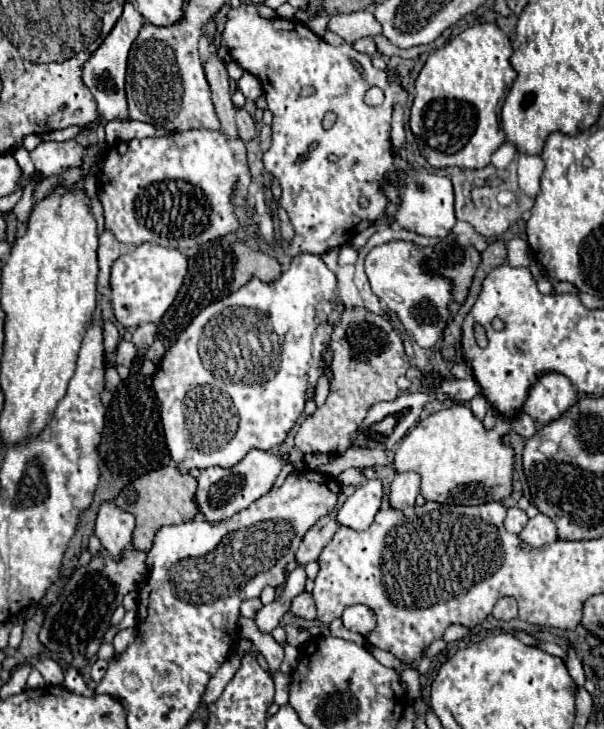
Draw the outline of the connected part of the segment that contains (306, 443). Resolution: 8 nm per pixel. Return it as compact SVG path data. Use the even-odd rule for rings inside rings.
M345 307L339 313L339 321L333 325L329 351L333 355L329 397L321 407L315 409L313 415L303 419L295 433L295 445L303 453L345 453L351 447L349 435L359 429L369 407L377 401L395 399L399 395L397 379L411 367L403 349L403 341L389 319L375 315L365 307ZM347 339L355 339L357 345L351 345Z

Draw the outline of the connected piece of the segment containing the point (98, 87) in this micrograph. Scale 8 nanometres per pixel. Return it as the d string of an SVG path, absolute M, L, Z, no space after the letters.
M125 1L123 3L123 13L117 19L115 27L111 29L111 33L107 35L107 39L103 39L103 43L91 53L91 59L87 59L87 63L83 63L81 79L89 87L93 97L97 97L99 115L105 121L109 121L109 119L127 119L127 115L129 115L127 99L125 99L127 55L129 55L129 49L131 49L133 41L137 39L137 33L139 33L141 27L143 27L143 17L139 15L139 11L135 9L135 5L131 1Z

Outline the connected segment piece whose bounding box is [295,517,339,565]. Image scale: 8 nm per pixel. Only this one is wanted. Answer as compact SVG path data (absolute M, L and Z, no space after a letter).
M323 517L323 519L319 519L319 521L307 531L307 535L303 537L303 541L301 541L299 549L297 549L295 559L297 559L301 565L305 565L305 563L309 563L309 561L315 561L315 559L321 555L323 547L333 539L333 535L335 535L337 529L339 529L339 523L337 523L333 517Z

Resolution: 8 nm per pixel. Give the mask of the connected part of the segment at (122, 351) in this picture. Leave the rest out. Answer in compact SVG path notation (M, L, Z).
M119 343L117 353L115 353L115 357L117 357L117 365L127 365L127 367L129 367L129 365L133 363L135 355L137 355L135 345L131 345L131 343Z

